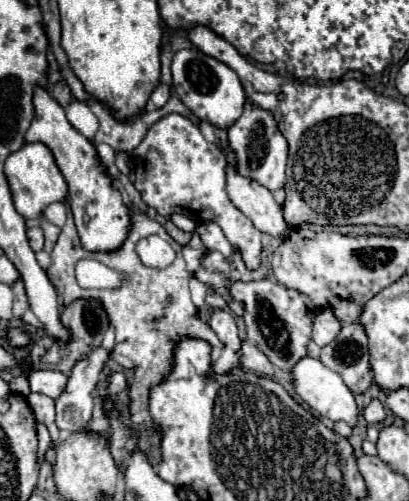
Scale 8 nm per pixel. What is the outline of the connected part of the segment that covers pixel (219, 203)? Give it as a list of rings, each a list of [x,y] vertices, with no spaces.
[[[167,114],[149,128],[145,140],[133,150],[133,156],[137,174],[135,188],[141,192],[141,198],[149,208],[161,216],[181,212],[193,222],[211,220],[219,224],[233,250],[241,252],[245,266],[249,270],[257,270],[261,266],[263,234],[231,204],[225,192],[225,156],[217,144],[203,138],[199,126],[185,116]]]

